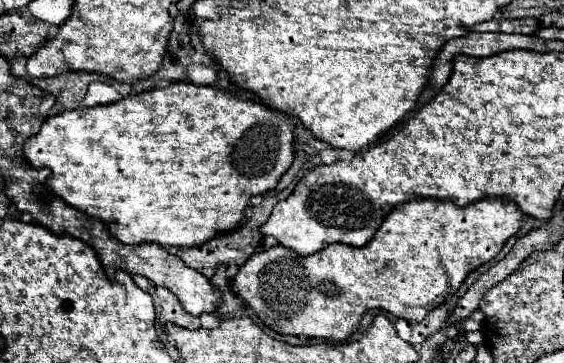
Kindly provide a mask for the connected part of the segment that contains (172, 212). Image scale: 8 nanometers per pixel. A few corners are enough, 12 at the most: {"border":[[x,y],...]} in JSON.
{"border":[[170,82],[44,120],[46,190],[190,248],[294,162],[294,122]]}

